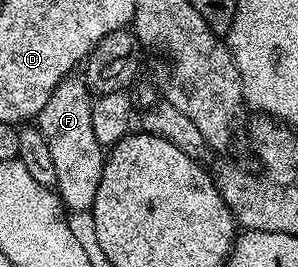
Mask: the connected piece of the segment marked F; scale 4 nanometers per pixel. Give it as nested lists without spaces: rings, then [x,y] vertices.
[[[67,76],[60,85],[54,89],[52,96],[48,96],[48,104],[39,112],[36,127],[47,142],[49,155],[53,159],[56,170],[54,186],[56,193],[67,211],[89,211],[96,200],[96,188],[100,188],[100,176],[104,161],[104,147],[96,140],[92,133],[92,91],[81,77]]]

